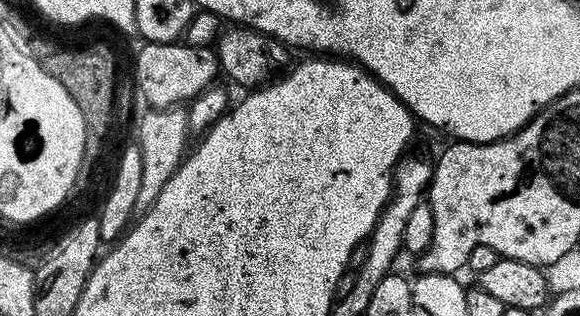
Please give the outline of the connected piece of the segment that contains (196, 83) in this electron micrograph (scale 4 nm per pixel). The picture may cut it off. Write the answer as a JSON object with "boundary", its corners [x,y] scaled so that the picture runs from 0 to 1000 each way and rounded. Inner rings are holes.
{"boundary":[[[314,130],[291,139],[255,133],[241,142],[233,184],[233,259],[260,342],[322,329],[379,244],[378,174],[364,146],[326,146]]]}

